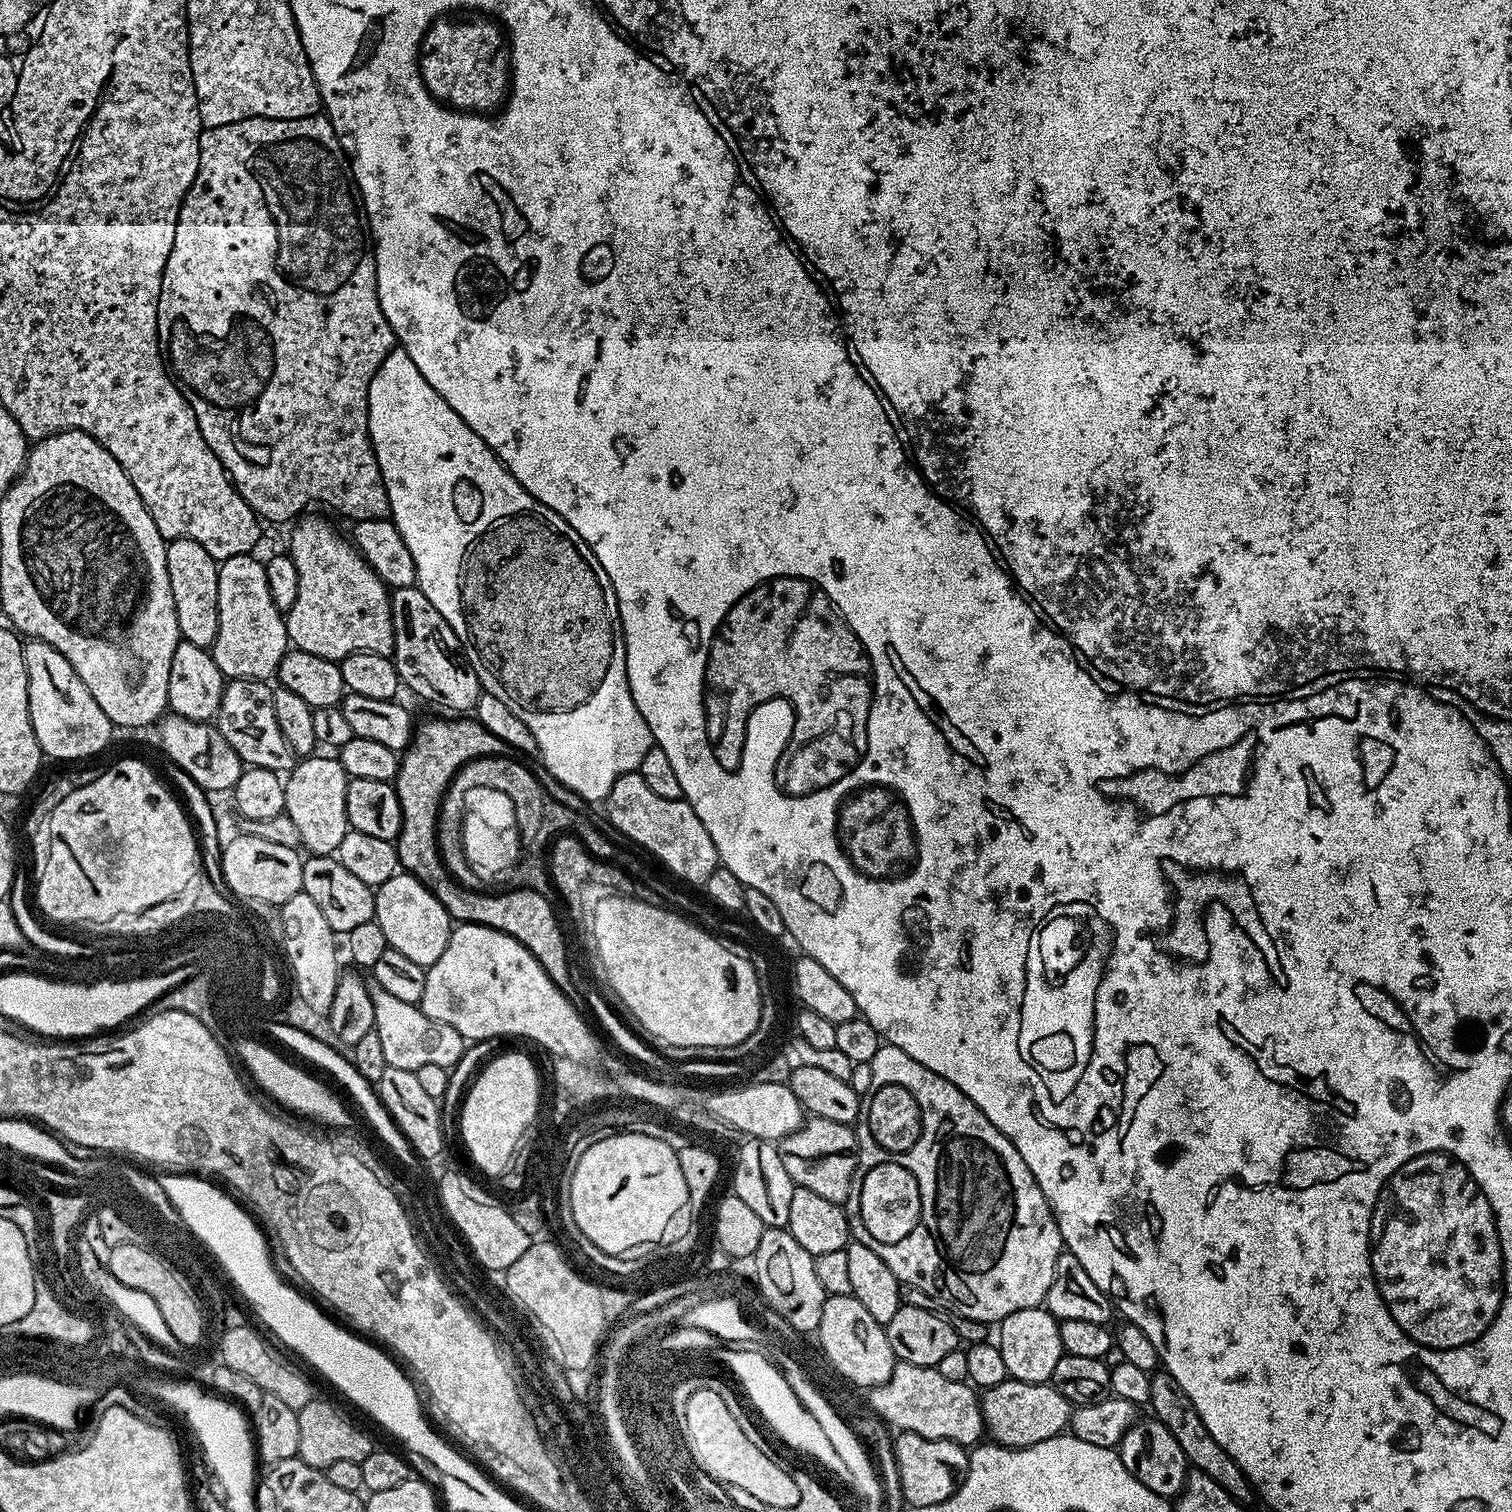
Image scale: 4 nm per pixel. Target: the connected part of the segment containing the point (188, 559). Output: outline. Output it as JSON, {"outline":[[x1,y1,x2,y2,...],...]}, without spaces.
{"outline":[[189,536,166,544,166,574,170,574,170,594,174,594,174,610,178,614,178,630,186,642,211,649,218,634,217,561]]}

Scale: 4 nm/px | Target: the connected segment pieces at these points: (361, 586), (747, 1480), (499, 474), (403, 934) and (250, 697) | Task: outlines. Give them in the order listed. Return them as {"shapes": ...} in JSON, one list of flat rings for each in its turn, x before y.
{"shapes":[[[307,516,295,521,296,529,287,537,287,555,292,557,298,570,298,598,294,598,294,606,290,606,286,614,289,641,295,647,306,650,306,654,318,654,318,658,337,662,355,652,373,652,391,657,394,653,394,626,388,585,378,578,345,533,343,536,330,521,320,516]],[[712,1392,692,1397,692,1404,688,1404,688,1433,683,1440,689,1445,687,1452,696,1452,696,1460,700,1460,704,1468,712,1468,712,1472,720,1472,720,1476,733,1480,737,1493,752,1496,770,1507,799,1506,802,1485,794,1482,778,1462,771,1460,768,1453,749,1438,746,1430,738,1426,738,1418,734,1418]],[[399,346,386,354,382,366,378,366,370,382,368,436,372,440,372,452,376,455,386,486,390,519,396,525,398,534,402,534,402,542,406,542,410,558,414,558,416,584,422,594,430,598,434,610,438,610,438,614,442,614,442,618,450,622,450,630,454,630,464,650,464,657,478,674,481,689,487,695,498,698,498,702,510,706,510,710,514,710,514,714,518,714,518,718,526,722,536,743,535,751,540,752,539,759,550,770,550,774,554,774,554,778,570,786,570,790,582,794,586,801,607,801,614,782,637,771,642,758,646,758,646,750,654,747,650,726,646,718,638,714,638,706,634,706,634,698,630,694,624,653,624,628,620,625,620,607,614,594,614,586,610,582,610,574,606,574,602,562,598,562,594,550,585,542,582,534,578,534,578,530,574,530,574,526,570,526,566,518,554,514,554,510,535,500,509,474,503,462,493,454,492,448,486,446,486,442,482,442,482,438,478,438,478,434,474,434,467,422,448,405,446,398,442,398,442,394,438,394,438,390,434,390,434,386,426,382,426,378,422,378,422,370,414,366,414,358,410,358,410,354,406,354,406,350]],[[407,874,391,876,386,883,375,889,376,914,375,922,382,926,382,934,386,934,389,948,398,950,398,954,406,954,410,962,418,962,426,970,438,962,442,952,446,950,454,921,449,916,442,902,425,884]],[[228,680,220,695,220,708,214,717,214,726,234,746,234,754,245,765,265,768,271,772,287,774,294,767,292,747,278,730,278,718,274,718,274,688,263,680]]]}

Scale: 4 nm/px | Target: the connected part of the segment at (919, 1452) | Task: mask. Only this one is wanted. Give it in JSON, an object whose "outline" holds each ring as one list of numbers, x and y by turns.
{"outline":[[900,1432,894,1440,900,1485,904,1499,913,1509,946,1502,956,1493,968,1472,968,1452,953,1440,931,1440,913,1432]]}

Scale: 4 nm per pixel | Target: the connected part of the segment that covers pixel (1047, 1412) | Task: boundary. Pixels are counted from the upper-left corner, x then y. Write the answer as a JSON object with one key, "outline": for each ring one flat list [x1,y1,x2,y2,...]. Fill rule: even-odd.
{"outline":[[1011,1378,981,1393,987,1435,1004,1448,1025,1448,1061,1435,1071,1425,1074,1405,1051,1383,1027,1384],[992,1435,992,1436,991,1436]]}

